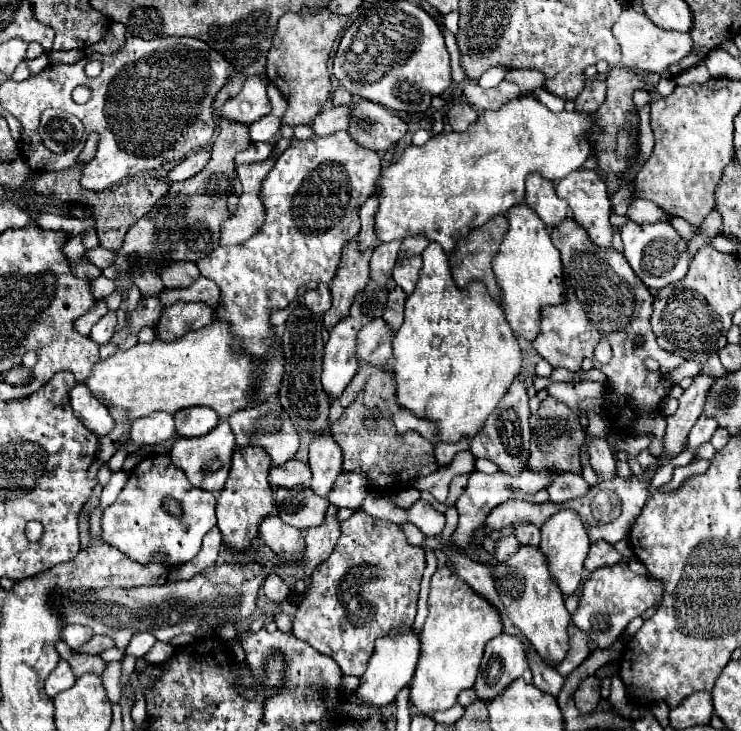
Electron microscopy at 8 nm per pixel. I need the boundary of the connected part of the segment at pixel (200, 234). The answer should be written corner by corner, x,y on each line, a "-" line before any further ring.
220,119
218,125
220,135
212,145
212,157
208,165
198,175
182,183
172,183
168,193
152,207
152,211
130,227
120,249
126,257
138,251
146,257
146,261
154,263
164,263
168,259
198,263
220,245
220,225
226,221
226,217
230,217
226,199
230,193
234,193
234,181
238,177
234,155
250,145
250,137
248,125
244,123

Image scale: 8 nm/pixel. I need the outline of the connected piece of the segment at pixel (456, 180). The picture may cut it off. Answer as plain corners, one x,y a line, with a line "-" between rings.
520,95
500,109
480,113
464,133
440,133
422,147
410,145
378,179
380,209
374,225
378,239
392,241
422,233
450,253
458,235
522,203
524,179
530,173
538,171
558,181
580,169
594,151
588,139
594,127
592,113
552,113
536,97

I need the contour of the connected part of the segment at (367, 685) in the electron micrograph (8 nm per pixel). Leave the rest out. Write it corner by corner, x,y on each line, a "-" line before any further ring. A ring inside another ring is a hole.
410,629
406,635
396,635
396,637
382,637
376,643
376,651
368,663
368,671
362,675
360,685
356,687
354,695
360,701
366,701
370,705
388,705
396,699
398,691
406,685
410,685
412,677
414,677
414,669
420,657
420,639
414,635
414,631

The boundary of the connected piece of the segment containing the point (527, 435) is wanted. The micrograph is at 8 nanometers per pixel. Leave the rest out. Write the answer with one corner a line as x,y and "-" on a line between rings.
516,379
510,385
510,389
504,395
498,409
488,415
482,431
478,431
478,435
472,439
472,443
470,443
472,455
484,457
484,459
496,463
498,469
504,475
518,477
526,469
526,461
528,461
528,455
530,455
532,433
530,433
530,425
528,425
528,417
530,417
530,409
528,409
526,387
524,387
524,383
520,379

